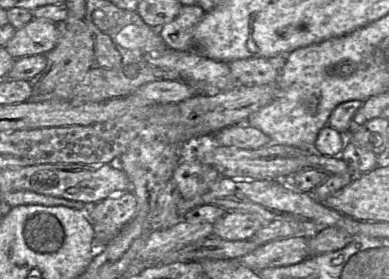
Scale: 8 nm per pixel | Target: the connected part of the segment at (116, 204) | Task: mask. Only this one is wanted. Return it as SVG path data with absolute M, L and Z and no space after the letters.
M131 191L86 203L86 217L92 223L98 240L108 243L132 219L137 201Z

